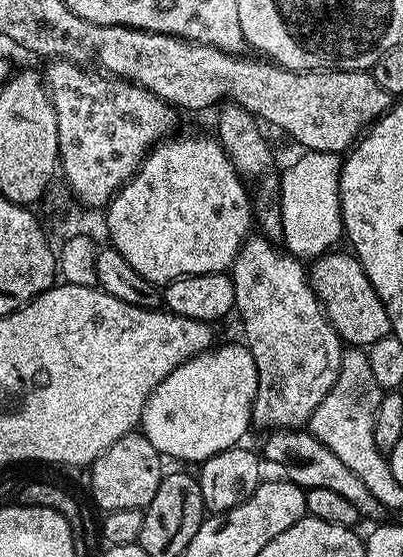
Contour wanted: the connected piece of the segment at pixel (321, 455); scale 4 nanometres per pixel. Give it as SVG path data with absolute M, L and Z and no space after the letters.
M301 428L275 429L265 436L266 442L260 448L261 456L265 460L267 457L272 464L279 465L286 472L283 473L285 480L293 481L305 490L328 487L328 491L337 491L339 495L344 495L344 499L348 499L348 503L352 503L352 507L358 509L363 518L374 517L383 512L382 504L372 495L372 491L368 491L368 487L364 487L360 475L348 471L348 467L340 463L338 456L332 455L332 451L328 451L328 447L324 447L324 443L320 443L320 439L313 437L310 432Z

